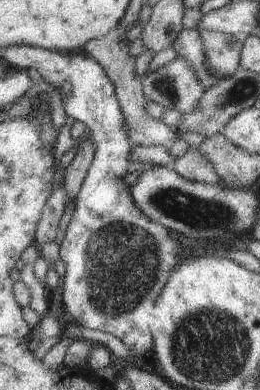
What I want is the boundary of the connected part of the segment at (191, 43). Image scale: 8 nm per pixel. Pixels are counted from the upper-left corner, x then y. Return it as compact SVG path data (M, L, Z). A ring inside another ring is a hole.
M184 29L179 33L177 41L171 43L171 47L176 52L177 58L183 57L191 63L193 71L199 77L199 83L203 89L213 87L215 83L219 83L221 79L211 75L205 63L205 47L202 37L199 35L199 29Z

